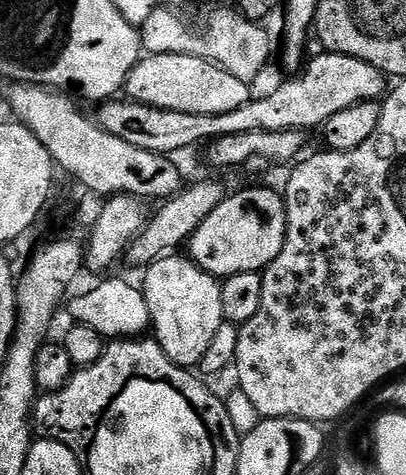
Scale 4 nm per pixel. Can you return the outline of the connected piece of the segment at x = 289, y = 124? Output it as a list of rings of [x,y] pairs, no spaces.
[[[320,54],[314,59],[312,56],[304,64],[299,77],[289,77],[282,87],[275,88],[270,95],[265,95],[262,99],[250,98],[249,103],[243,105],[243,109],[235,109],[235,113],[175,113],[175,109],[159,109],[151,105],[132,102],[125,97],[114,97],[98,106],[101,108],[98,109],[97,115],[95,114],[95,122],[104,131],[111,133],[111,137],[119,137],[119,141],[127,141],[127,145],[135,145],[135,149],[147,149],[147,153],[168,156],[174,153],[175,149],[205,145],[219,137],[235,133],[255,133],[256,131],[266,131],[267,133],[303,131],[309,133],[312,132],[312,127],[313,130],[322,127],[327,121],[327,117],[335,117],[335,113],[339,113],[343,109],[351,109],[351,105],[380,100],[386,94],[387,76],[375,65],[350,55]]]

